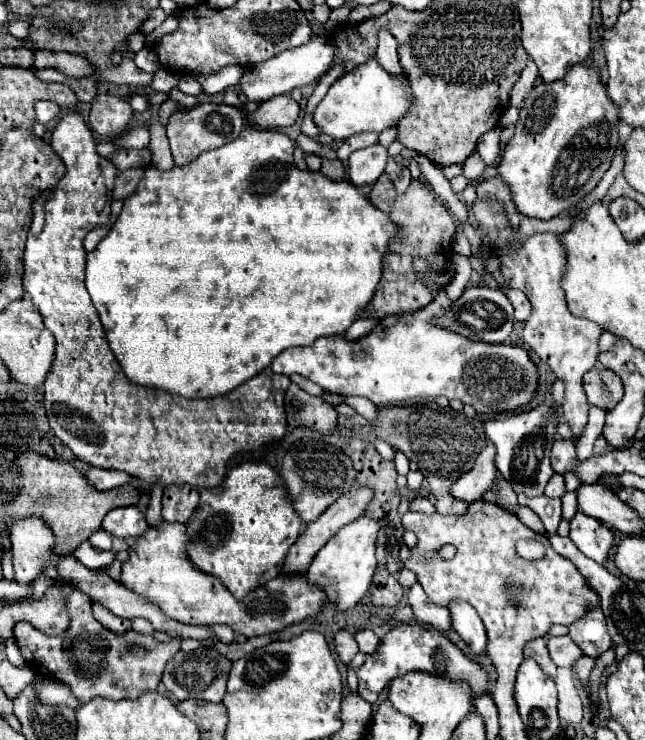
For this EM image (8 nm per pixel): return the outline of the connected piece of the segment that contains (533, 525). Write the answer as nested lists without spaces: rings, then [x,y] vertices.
[[[520,506],[516,516],[523,524],[525,524],[527,527],[529,527],[536,533],[545,533],[544,526],[541,520],[539,519],[538,515],[528,507]]]

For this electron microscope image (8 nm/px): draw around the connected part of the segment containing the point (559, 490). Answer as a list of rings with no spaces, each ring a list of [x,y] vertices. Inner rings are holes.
[[[553,475],[545,487],[545,497],[563,497],[565,493],[565,481],[563,475]]]

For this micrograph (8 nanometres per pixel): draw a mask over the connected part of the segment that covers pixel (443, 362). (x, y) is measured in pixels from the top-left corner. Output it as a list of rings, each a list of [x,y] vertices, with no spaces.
[[[441,291],[425,309],[409,315],[391,315],[377,323],[377,327],[359,341],[345,341],[343,337],[321,337],[309,347],[295,347],[279,353],[271,369],[281,375],[299,373],[323,391],[337,395],[361,395],[379,407],[391,407],[413,397],[447,397],[471,405],[481,415],[515,411],[527,405],[539,385],[539,373],[529,357],[529,351],[519,345],[485,345],[469,341],[447,329],[433,325],[433,319],[451,301]]]

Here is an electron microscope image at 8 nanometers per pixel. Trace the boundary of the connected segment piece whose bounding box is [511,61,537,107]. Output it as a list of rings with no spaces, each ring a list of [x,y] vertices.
[[[527,61],[527,67],[525,67],[523,75],[519,77],[519,81],[515,83],[515,87],[513,87],[513,91],[511,91],[511,105],[521,107],[525,95],[527,95],[527,93],[533,89],[533,85],[535,85],[535,79],[537,79],[537,67],[535,67],[533,61]]]

